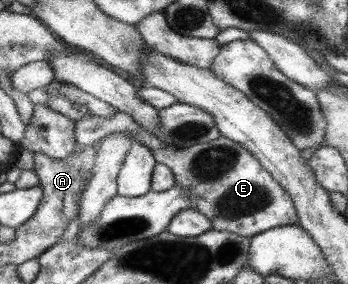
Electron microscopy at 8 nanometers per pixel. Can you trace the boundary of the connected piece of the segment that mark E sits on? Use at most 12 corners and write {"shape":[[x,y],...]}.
{"shape":[[117,109],[73,120],[79,146],[127,133],[213,231],[298,224],[291,197],[220,135],[172,148]]}

